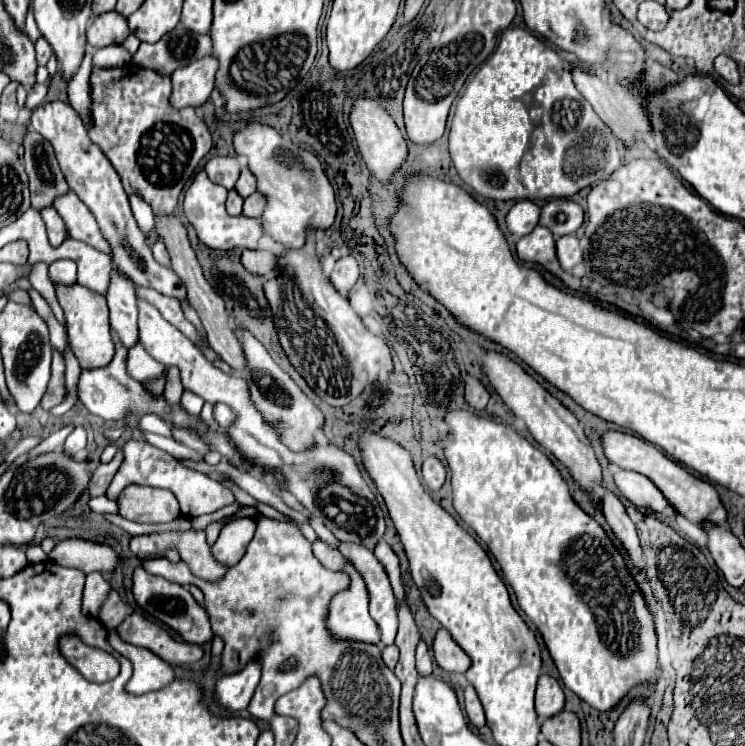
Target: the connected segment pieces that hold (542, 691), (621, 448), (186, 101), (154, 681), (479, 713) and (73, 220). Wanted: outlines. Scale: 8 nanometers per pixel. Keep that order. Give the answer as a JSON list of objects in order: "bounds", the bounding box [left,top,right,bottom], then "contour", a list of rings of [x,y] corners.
[{"bounds":[536,675,564,719],"contour":[[[540,675],[536,689],[536,713],[540,719],[548,719],[564,709],[564,691],[550,675]]]},{"bounds":[600,431,728,527],"contour":[[[606,431],[600,437],[600,441],[602,441],[602,447],[604,447],[606,459],[610,463],[616,463],[622,469],[632,469],[632,471],[638,471],[638,473],[646,475],[660,489],[660,493],[668,499],[668,503],[676,511],[676,515],[682,515],[684,519],[688,519],[690,523],[694,523],[698,527],[702,527],[702,523],[708,523],[708,521],[712,525],[726,523],[728,513],[726,513],[714,485],[690,475],[682,465],[678,465],[676,461],[662,455],[662,451],[656,449],[652,443],[648,443],[644,439],[638,439],[630,433],[622,433],[622,431]]]},{"bounds":[172,55,218,107],"contour":[[[206,55],[186,67],[172,73],[172,97],[174,107],[200,107],[214,89],[214,75],[218,71],[218,59]]]},{"bounds":[108,631,174,695],"contour":[[[110,631],[108,637],[110,637],[108,639],[110,645],[114,649],[118,649],[118,653],[124,655],[126,659],[130,659],[134,665],[134,675],[126,683],[126,693],[130,691],[130,695],[140,695],[140,693],[156,691],[174,679],[172,667],[164,659],[160,659],[156,653],[152,653],[144,647],[124,643],[122,639],[118,639],[116,631]]]},{"bounds":[464,685,486,729],"contour":[[[472,685],[466,687],[464,697],[466,697],[466,701],[464,701],[464,711],[466,711],[470,723],[472,723],[474,727],[478,727],[478,729],[484,727],[484,725],[486,725],[484,709],[482,709],[482,705],[480,705],[480,701],[478,701],[478,695],[476,695],[476,691],[474,691]]]},{"bounds":[54,191,112,257],"contour":[[[72,191],[68,195],[62,195],[60,199],[56,199],[54,207],[60,213],[60,217],[64,219],[66,227],[68,227],[68,235],[72,239],[84,241],[84,243],[88,243],[88,245],[96,247],[98,251],[112,257],[112,249],[110,249],[108,241],[102,237],[94,215]]]}]

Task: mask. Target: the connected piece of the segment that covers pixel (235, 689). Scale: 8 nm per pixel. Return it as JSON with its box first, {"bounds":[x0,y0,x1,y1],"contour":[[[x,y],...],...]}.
{"bounds":[216,671,254,712],"contour":[[[238,671],[234,675],[222,677],[216,683],[216,699],[218,703],[230,712],[247,709],[254,694],[254,683],[248,683],[244,673]]]}

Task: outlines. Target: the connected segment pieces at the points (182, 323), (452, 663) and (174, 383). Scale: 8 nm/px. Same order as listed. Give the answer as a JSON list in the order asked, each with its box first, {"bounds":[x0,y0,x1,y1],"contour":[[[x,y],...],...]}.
[{"bounds":[138,287,200,347],"contour":[[[138,287],[138,295],[142,299],[148,299],[148,303],[152,303],[166,321],[174,323],[174,327],[178,327],[188,339],[194,339],[196,347],[200,347],[200,341],[198,341],[198,333],[194,329],[194,325],[184,317],[182,309],[180,309],[180,303],[172,297],[166,297],[166,295],[160,295],[158,291],[148,291],[146,287]]]},{"bounds":[432,629,470,673],"contour":[[[444,629],[436,631],[434,641],[432,641],[432,651],[434,651],[436,663],[444,671],[464,673],[470,667],[468,655],[464,655],[464,651],[458,647],[458,643],[452,641],[450,635],[448,635],[448,631],[444,631]]]},{"bounds":[164,367,183,405],"contour":[[[177,367],[167,369],[167,382],[164,389],[164,398],[170,405],[176,405],[180,402],[183,394],[183,385],[180,379],[180,371]]]}]

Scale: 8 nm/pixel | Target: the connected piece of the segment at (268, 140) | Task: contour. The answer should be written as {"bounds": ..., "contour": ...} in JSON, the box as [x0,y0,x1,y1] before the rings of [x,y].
{"bounds":[234,121,336,249],"contour":[[[248,121],[240,131],[234,133],[234,151],[248,159],[248,169],[256,177],[256,191],[266,197],[266,209],[262,213],[262,227],[270,231],[270,237],[284,247],[298,249],[304,245],[306,229],[328,229],[336,217],[334,189],[324,175],[324,169],[316,155],[302,151],[290,139],[282,137],[280,131],[270,125]]]}

